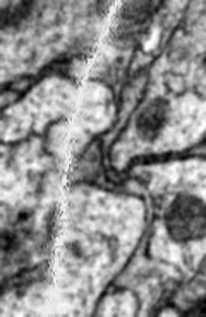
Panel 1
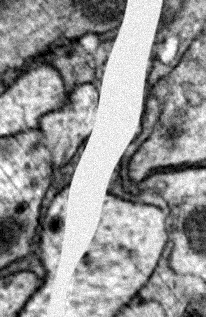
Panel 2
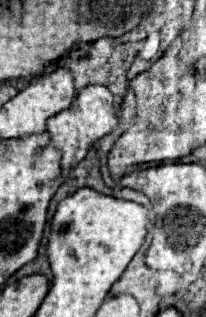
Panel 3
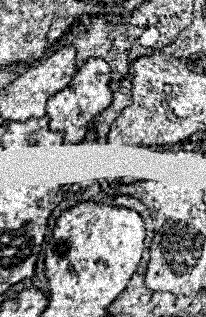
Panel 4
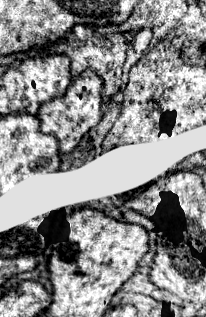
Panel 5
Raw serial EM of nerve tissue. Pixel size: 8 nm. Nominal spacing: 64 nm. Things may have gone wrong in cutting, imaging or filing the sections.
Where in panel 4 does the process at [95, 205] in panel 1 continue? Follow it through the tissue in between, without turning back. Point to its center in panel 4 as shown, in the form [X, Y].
[91, 255]

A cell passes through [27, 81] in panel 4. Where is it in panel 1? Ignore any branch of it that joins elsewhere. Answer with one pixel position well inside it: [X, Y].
[51, 99]

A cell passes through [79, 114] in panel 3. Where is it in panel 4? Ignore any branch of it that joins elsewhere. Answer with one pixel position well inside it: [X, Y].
[89, 94]

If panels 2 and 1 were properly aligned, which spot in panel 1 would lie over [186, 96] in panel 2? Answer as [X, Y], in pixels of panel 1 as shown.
[168, 85]

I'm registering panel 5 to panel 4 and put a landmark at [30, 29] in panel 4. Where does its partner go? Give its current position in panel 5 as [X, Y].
[21, 24]

